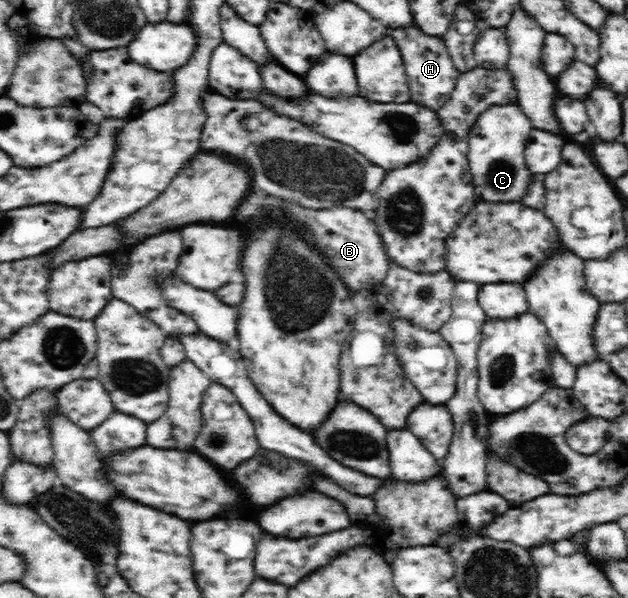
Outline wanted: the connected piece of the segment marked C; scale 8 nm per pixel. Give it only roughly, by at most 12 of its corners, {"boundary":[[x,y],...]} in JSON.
{"boundary":[[493,104],[469,130],[476,202],[522,201],[531,123]]}

